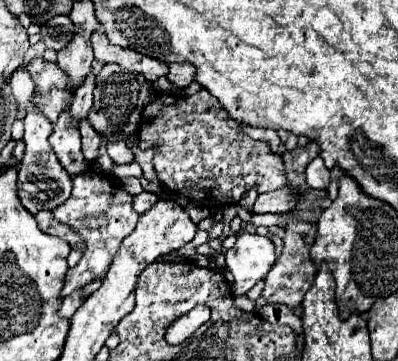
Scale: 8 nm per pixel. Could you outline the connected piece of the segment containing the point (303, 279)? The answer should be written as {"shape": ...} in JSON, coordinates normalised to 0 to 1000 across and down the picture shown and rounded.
{"shape":[[[731,584],[726,590],[696,590],[696,596],[646,590],[631,607],[636,623],[666,623],[666,629],[681,629],[686,612],[716,612],[716,634],[711,634],[711,695],[696,712],[696,723],[691,723],[686,745],[676,751],[676,762],[666,767],[666,801],[661,801],[656,823],[671,839],[711,839],[731,861],[741,861],[741,850],[756,845],[761,817],[771,812],[771,801],[786,789],[786,773],[791,773],[791,756],[796,756],[796,734],[776,712],[776,690],[781,690],[786,662],[791,662],[791,618],[746,612]]]}

